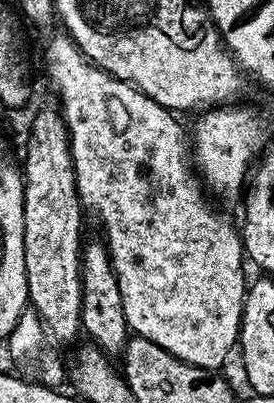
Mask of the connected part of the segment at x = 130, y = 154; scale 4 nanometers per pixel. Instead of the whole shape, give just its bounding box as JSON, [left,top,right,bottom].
[46,33,248,371]

